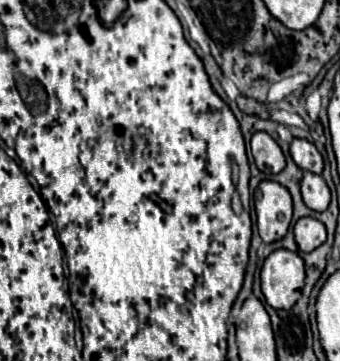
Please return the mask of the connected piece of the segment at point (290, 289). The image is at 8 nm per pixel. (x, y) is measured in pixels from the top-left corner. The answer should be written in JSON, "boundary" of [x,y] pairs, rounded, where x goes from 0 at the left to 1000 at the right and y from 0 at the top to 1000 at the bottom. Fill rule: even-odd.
{"boundary":[[[806,693],[771,731],[765,781],[782,842],[812,859],[853,859],[894,792],[894,726],[871,698]]]}

